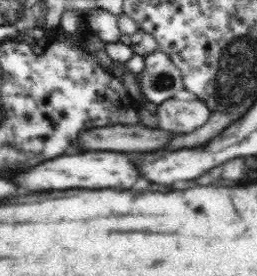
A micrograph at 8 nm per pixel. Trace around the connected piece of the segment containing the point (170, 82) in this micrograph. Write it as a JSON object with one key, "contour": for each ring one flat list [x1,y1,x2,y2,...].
{"contour":[[158,48,143,59,145,69,138,75,142,94,148,102,159,105,184,90,181,71,166,53]]}

